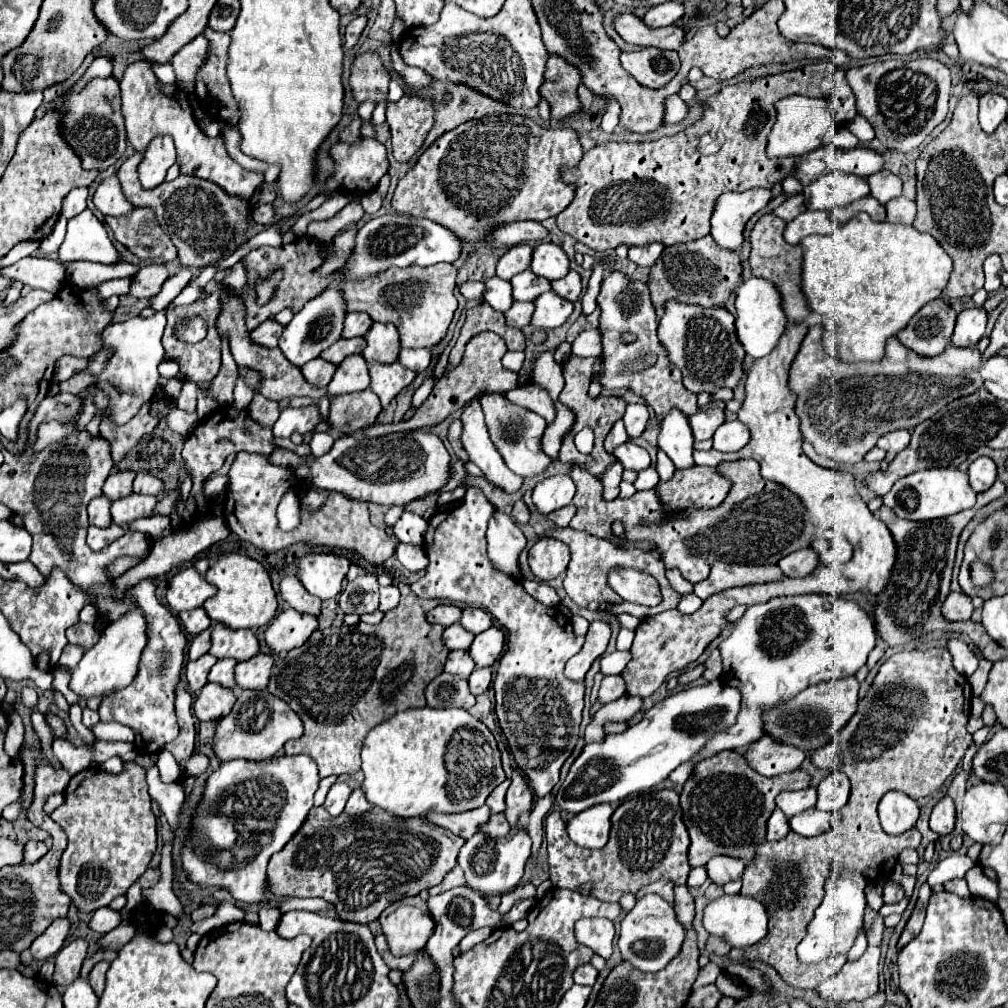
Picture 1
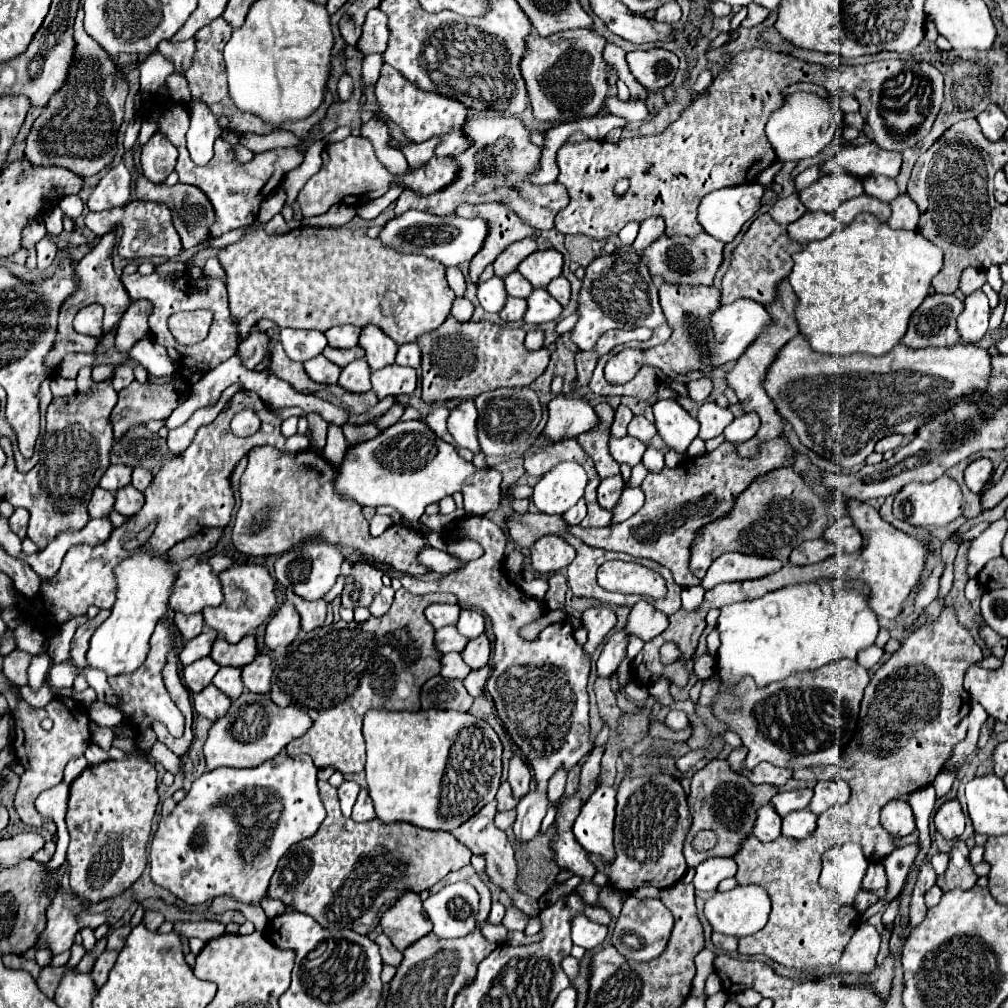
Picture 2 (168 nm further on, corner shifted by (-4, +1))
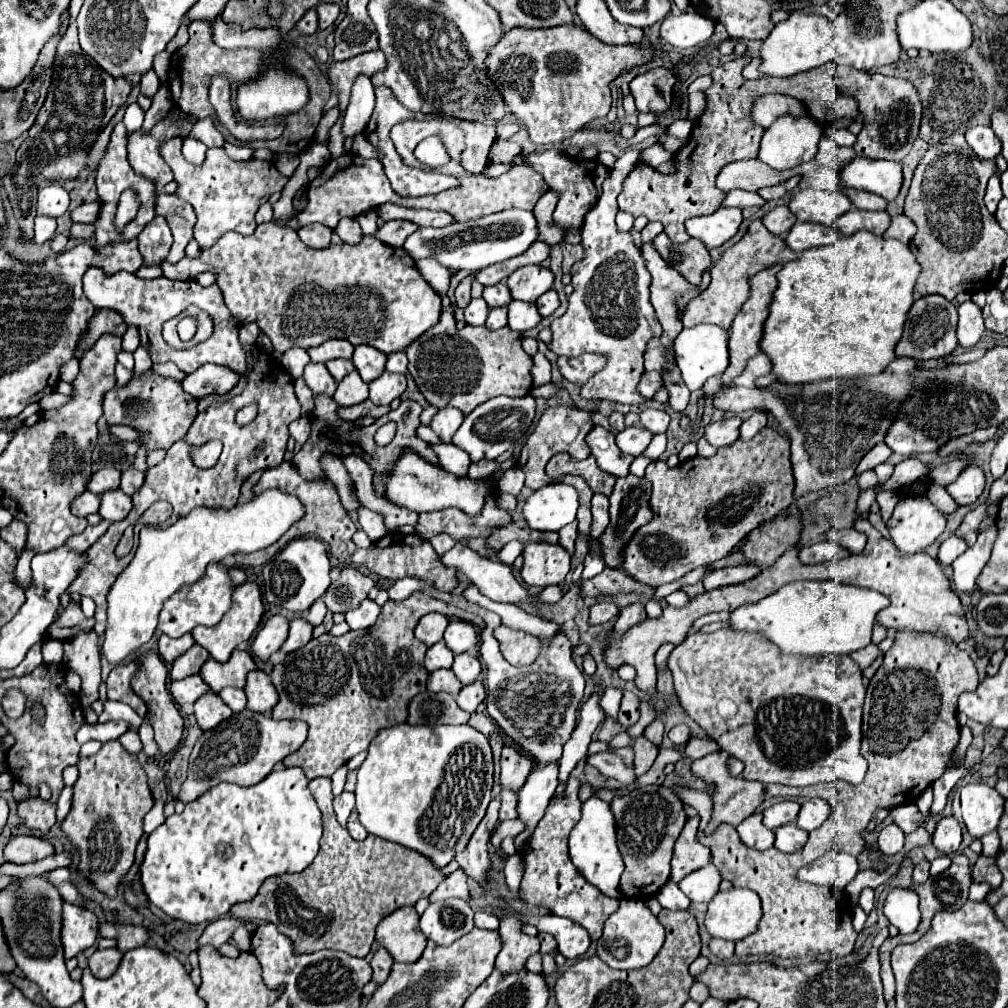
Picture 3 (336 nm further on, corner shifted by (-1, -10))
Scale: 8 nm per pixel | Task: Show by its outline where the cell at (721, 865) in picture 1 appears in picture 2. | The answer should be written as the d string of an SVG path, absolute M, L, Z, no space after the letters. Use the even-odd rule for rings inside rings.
M713 857L695 867L693 887L699 891L717 891L719 881L735 877L737 865L729 857Z

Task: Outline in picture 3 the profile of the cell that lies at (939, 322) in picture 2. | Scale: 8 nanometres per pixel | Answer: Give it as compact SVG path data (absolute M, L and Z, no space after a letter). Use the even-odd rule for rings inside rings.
M938 294L922 296L910 308L908 320L904 324L902 340L896 346L896 356L908 356L914 360L930 360L930 358L950 356L954 352L954 348L958 346L958 342L956 342L956 318L958 318L956 306L952 302L948 302L944 296L938 296Z

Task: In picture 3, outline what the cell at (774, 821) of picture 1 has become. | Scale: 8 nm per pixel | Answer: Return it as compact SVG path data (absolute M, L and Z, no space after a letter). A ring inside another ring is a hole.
M756 812L738 826L740 840L754 850L766 850L774 844L774 832L762 824L762 814Z

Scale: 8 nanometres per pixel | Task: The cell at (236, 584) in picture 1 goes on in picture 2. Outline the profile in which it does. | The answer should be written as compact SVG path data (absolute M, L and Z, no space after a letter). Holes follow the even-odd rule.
M233 565L219 575L225 601L215 609L203 611L203 621L207 627L215 629L227 643L241 641L247 633L253 633L261 623L265 623L275 609L275 585L269 571L261 565Z

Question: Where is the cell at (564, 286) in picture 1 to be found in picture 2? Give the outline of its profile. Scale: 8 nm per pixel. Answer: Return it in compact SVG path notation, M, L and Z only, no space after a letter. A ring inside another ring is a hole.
M557 277L553 279L549 285L547 285L547 291L557 299L557 303L561 303L563 307L569 303L569 297L571 297L571 287L569 287L569 281L565 277Z

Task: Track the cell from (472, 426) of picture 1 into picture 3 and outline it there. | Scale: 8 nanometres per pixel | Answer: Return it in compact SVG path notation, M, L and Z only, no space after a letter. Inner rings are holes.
M442 408L438 410L438 414L432 418L430 428L442 438L442 442L450 444L450 438L454 436L454 430L458 430L458 426L462 426L462 418L464 414L458 408Z

